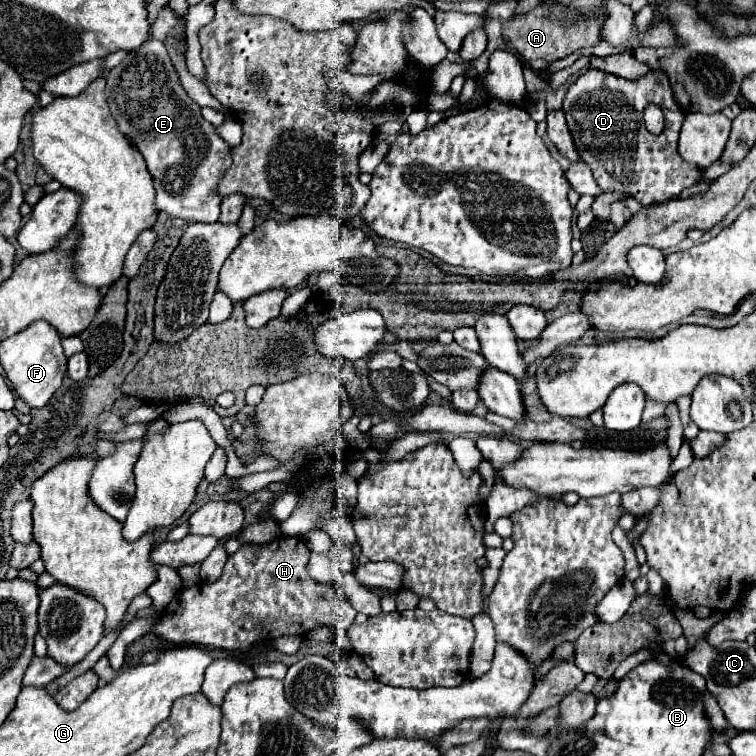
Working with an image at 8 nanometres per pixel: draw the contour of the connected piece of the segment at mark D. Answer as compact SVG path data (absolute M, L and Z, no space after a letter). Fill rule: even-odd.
M587 71L569 87L563 113L581 159L591 167L597 183L605 191L627 191L641 205L649 207L675 199L685 187L699 181L699 169L679 159L677 141L685 115L673 101L669 79L663 71L651 71L635 81L619 79L603 71ZM649 103L659 105L665 113L665 129L661 135L651 135L645 129L643 109Z

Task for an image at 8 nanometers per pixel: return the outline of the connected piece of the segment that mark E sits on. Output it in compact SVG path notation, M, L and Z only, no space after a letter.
M151 37L143 47L127 53L121 65L109 73L105 97L119 131L131 139L147 163L155 185L157 209L171 217L215 223L223 199L215 195L215 183L231 165L231 149L215 133L215 127L201 117L199 105L181 87L163 43Z

